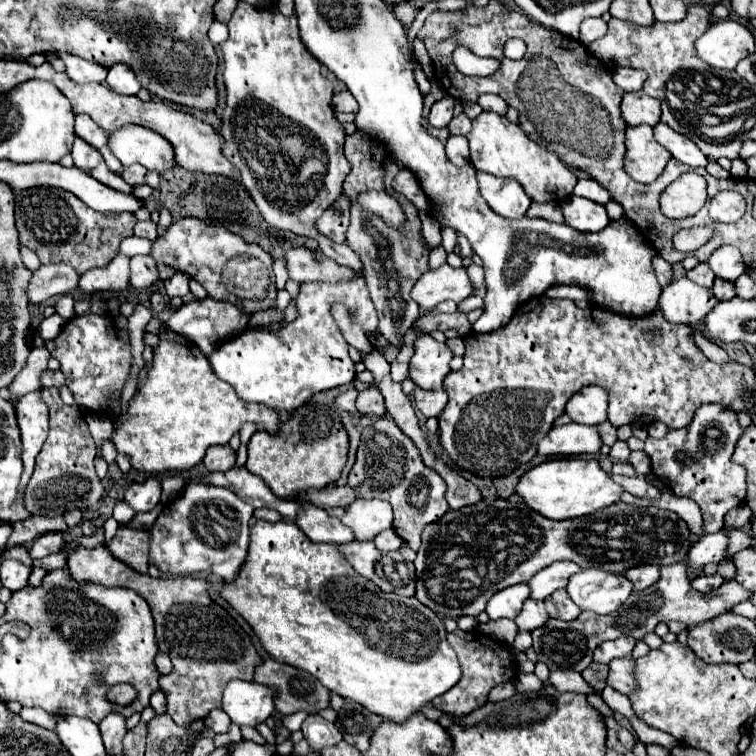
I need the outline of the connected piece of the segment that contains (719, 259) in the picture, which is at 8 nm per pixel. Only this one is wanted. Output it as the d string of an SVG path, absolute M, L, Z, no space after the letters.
M724 245L724 247L716 249L712 253L712 257L708 259L708 265L716 273L716 277L722 277L726 281L736 281L746 271L740 249L730 247L730 245Z

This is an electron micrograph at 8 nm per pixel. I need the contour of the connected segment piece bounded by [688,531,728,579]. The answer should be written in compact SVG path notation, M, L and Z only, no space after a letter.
M722 531L714 535L704 535L688 553L688 567L692 571L692 579L698 577L708 563L724 559L722 551L726 549L726 545L728 545L728 539Z

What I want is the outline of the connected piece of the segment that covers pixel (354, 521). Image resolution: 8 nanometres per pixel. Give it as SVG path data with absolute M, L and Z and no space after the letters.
M356 499L344 507L342 523L356 533L358 541L372 541L380 531L392 527L392 507L380 499Z

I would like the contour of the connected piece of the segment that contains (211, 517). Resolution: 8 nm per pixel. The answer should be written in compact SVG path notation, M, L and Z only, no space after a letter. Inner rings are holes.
M190 483L190 485L188 485L188 487L184 489L184 493L182 493L182 495L178 497L178 499L174 499L174 501L172 501L172 503L170 503L170 505L168 505L168 507L166 507L164 511L162 511L162 515L160 515L158 519L156 519L156 523L154 523L154 527L150 529L150 533L152 533L152 549L150 549L150 563L154 563L154 565L156 565L156 567L158 567L158 569L160 569L162 573L166 573L166 575L190 575L190 573L200 573L200 571L208 571L208 573L214 573L214 575L218 575L218 577L222 577L222 579L228 579L228 581L234 581L234 579L238 577L238 573L240 573L240 569L242 569L242 565L244 565L244 561L246 561L246 557L248 557L248 547L250 542L250 526L248 525L248 523L250 523L250 518L252 517L251 511L252 510L250 510L250 505L246 505L246 503L244 503L244 501L242 501L240 497L236 497L236 495L234 495L234 493L230 491L230 489L226 489L224 487L212 487L212 485L202 485L202 483ZM218 511L220 511L220 513L224 513L224 517L226 517L226 519L224 519L224 525L222 525L222 521L218 519ZM220 525L222 525L222 527L224 527L226 531L218 531L218 527L220 527Z

